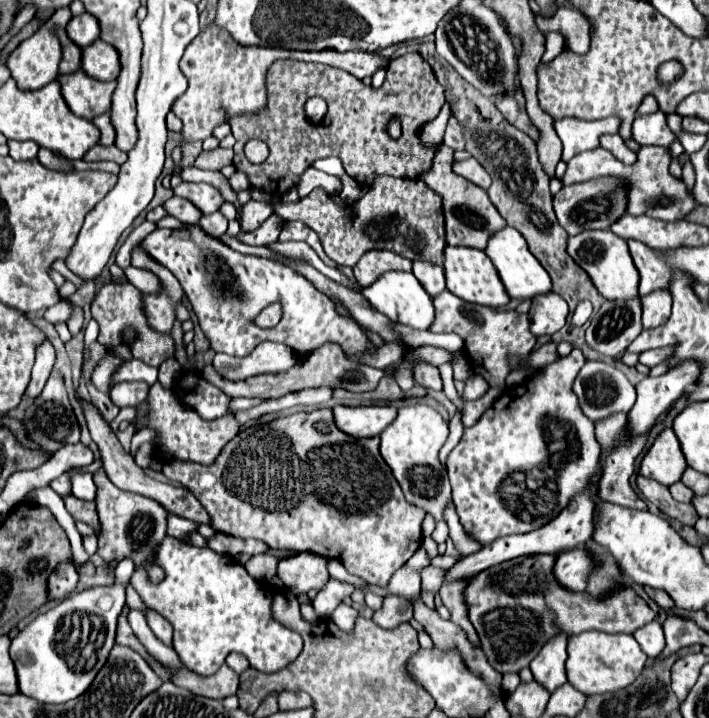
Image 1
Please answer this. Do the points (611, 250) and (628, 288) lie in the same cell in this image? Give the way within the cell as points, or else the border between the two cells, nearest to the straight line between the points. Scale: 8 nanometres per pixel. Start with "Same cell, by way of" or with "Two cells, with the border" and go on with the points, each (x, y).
Same cell, by way of (616, 271)

